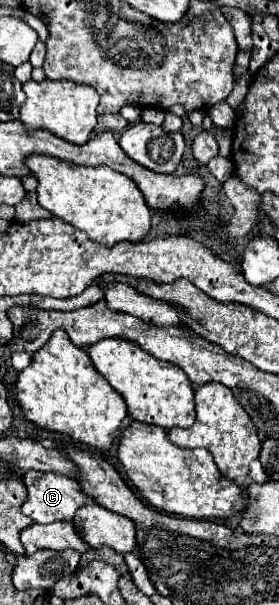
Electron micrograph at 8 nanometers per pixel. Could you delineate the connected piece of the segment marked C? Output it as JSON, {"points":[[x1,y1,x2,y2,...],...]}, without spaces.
{"points":[[27,471,27,475,23,475,23,483,27,485,29,497,21,511,35,523,73,519,77,509,93,501,83,493,81,483,73,477]]}

